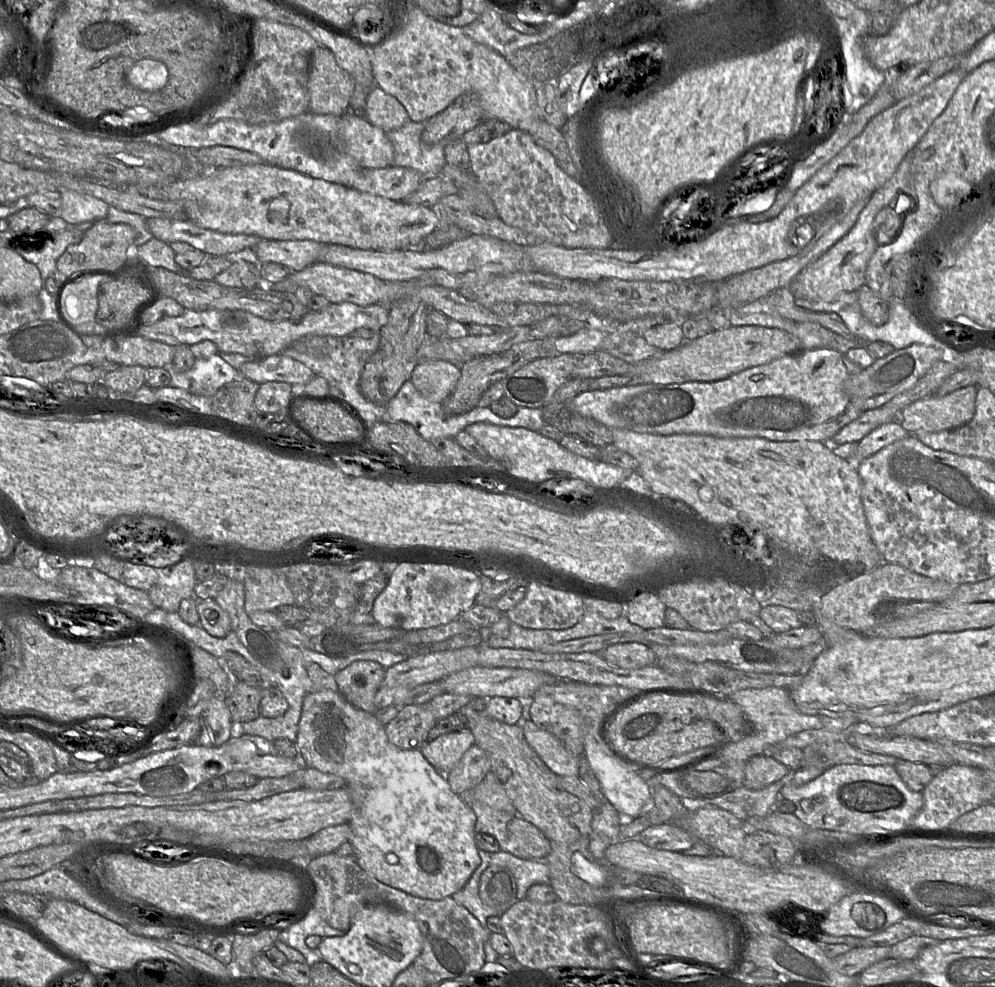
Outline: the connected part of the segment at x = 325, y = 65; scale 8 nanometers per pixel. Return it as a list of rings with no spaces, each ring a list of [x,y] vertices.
[[[318,46],[310,55],[308,91],[308,111],[315,114],[330,114],[340,117],[350,111],[354,80],[345,70],[338,66],[333,53],[329,49]]]

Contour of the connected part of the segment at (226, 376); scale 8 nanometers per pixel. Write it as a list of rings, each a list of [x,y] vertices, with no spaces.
[[[219,353],[206,359],[195,359],[194,365],[186,372],[176,372],[172,363],[163,368],[170,374],[170,386],[205,397],[212,397],[224,385],[244,378]]]

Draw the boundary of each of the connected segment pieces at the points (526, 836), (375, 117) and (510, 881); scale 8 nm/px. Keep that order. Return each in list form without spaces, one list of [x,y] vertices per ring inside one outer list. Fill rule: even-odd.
[[[514,817],[507,826],[509,837],[520,848],[520,858],[543,860],[551,850],[551,843],[536,826],[521,817]]]
[[[377,85],[370,90],[363,116],[386,132],[398,129],[410,120],[405,107]]]
[[[491,865],[480,876],[479,897],[501,917],[517,901],[517,884],[510,870]]]

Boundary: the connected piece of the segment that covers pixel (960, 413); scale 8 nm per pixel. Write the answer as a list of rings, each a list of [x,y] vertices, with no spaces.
[[[969,385],[943,397],[930,395],[905,407],[897,419],[910,434],[919,430],[940,432],[958,428],[973,418],[977,391],[978,386]]]

